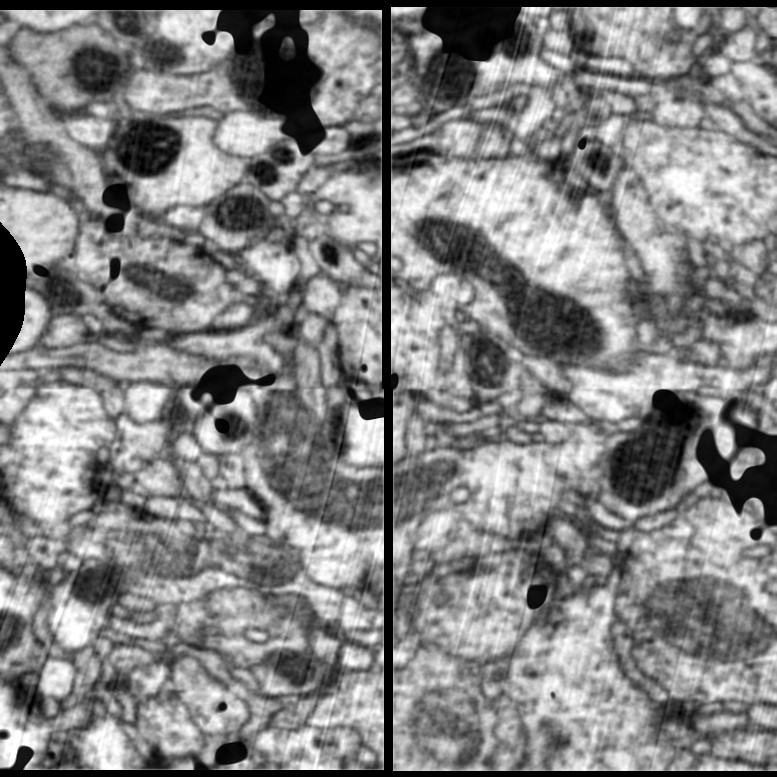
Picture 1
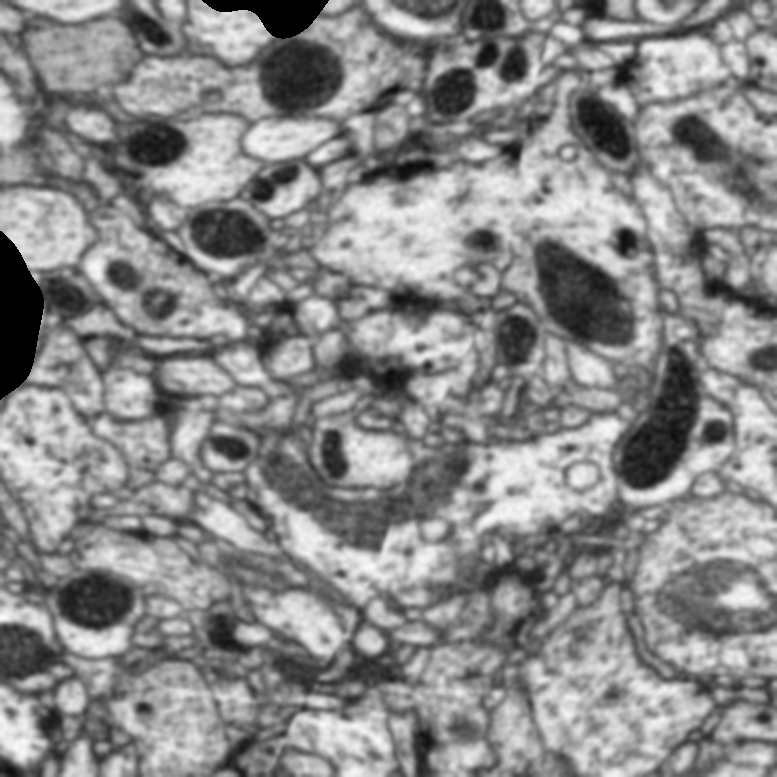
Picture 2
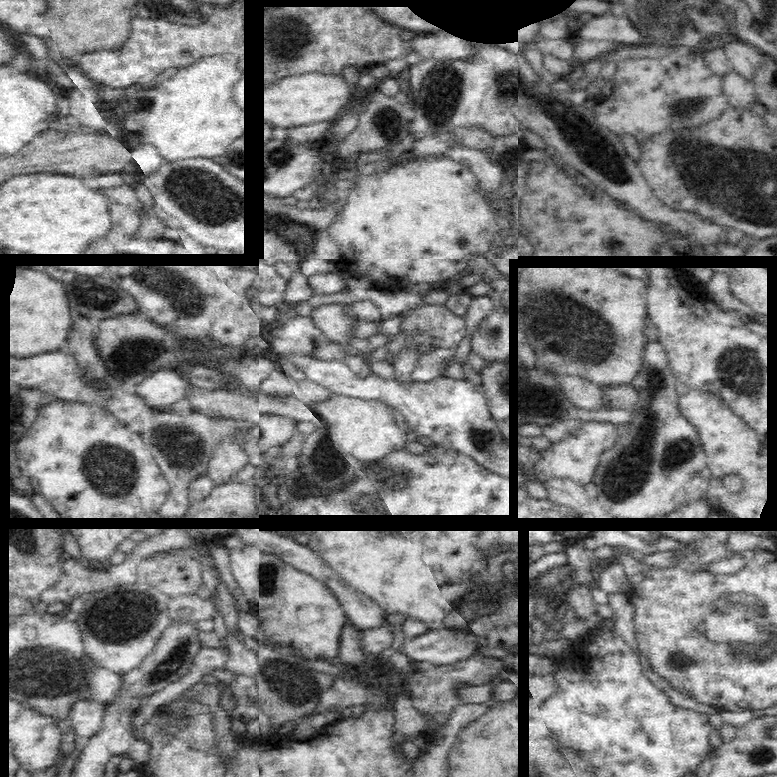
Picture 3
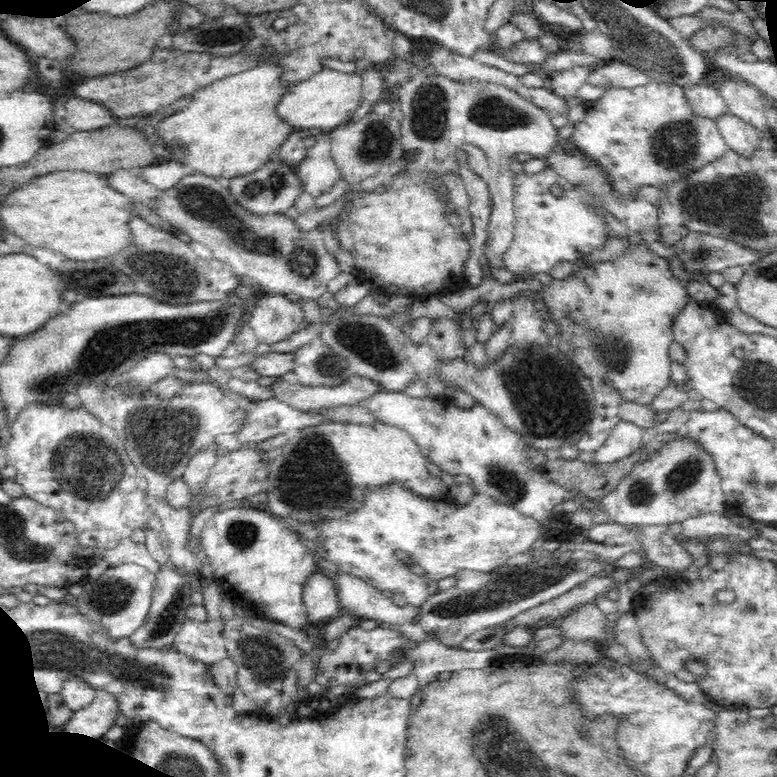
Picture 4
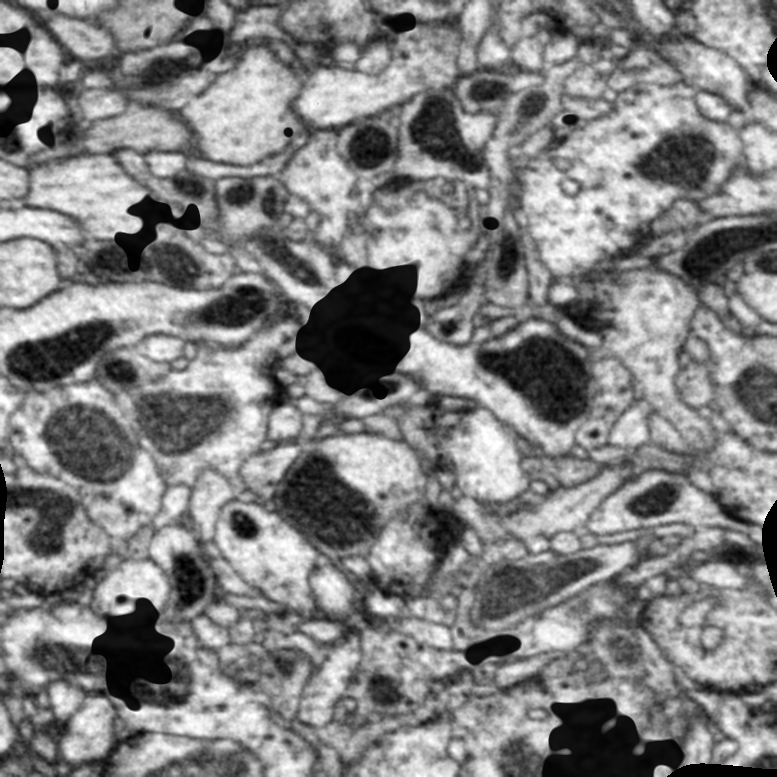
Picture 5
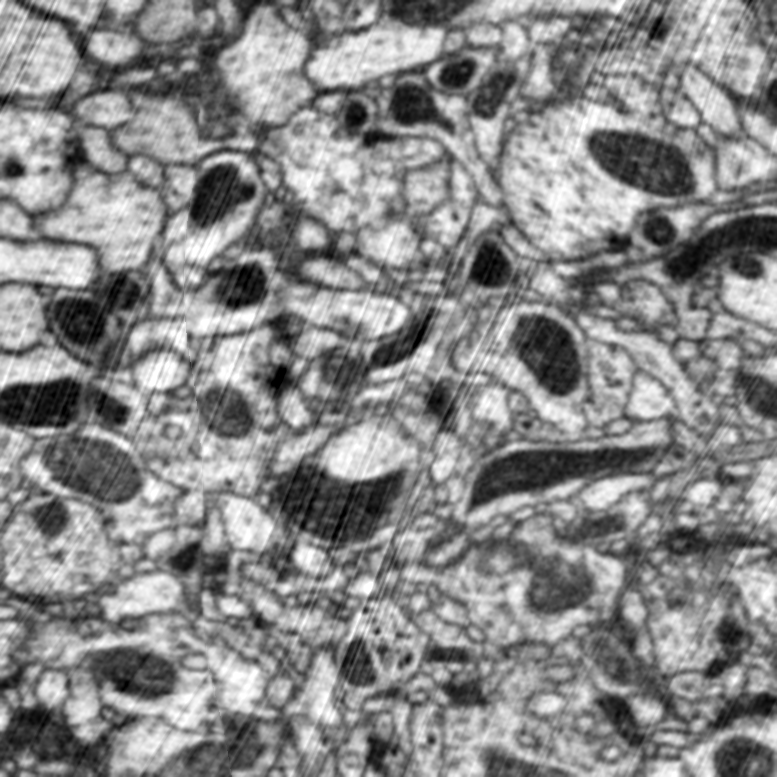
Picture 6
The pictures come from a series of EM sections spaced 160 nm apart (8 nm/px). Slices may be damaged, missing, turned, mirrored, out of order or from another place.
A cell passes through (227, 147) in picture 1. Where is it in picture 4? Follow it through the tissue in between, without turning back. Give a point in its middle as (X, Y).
(328, 100)

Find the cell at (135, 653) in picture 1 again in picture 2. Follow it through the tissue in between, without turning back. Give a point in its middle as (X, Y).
(168, 710)

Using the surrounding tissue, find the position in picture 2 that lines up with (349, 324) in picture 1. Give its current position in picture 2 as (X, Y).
(340, 338)

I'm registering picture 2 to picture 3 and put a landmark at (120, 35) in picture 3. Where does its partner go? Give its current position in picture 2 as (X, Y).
(138, 69)

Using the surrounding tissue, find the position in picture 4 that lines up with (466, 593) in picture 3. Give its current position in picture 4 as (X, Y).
(465, 595)

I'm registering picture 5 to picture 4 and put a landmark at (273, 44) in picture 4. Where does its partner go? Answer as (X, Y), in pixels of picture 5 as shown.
(269, 43)

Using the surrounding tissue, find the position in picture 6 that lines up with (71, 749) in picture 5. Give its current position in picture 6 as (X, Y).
(52, 740)

